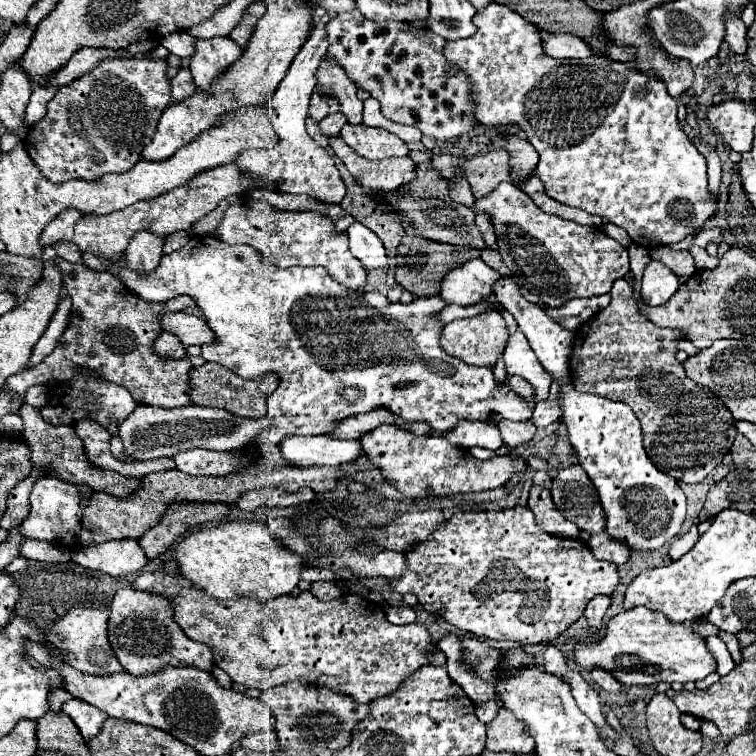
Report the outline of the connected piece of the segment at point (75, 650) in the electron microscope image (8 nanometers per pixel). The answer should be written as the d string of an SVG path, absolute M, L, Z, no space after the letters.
M88 602L88 606L78 606L72 608L64 618L56 620L50 624L50 628L44 630L44 638L48 644L52 644L64 662L68 662L72 668L84 672L84 674L94 674L94 676L104 676L112 672L120 672L122 666L116 660L110 642L108 642L108 632L106 632L106 622L108 622L110 610L102 602Z

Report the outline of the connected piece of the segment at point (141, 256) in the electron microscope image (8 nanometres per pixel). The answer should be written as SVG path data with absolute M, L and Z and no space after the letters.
M136 232L136 236L132 236L132 242L124 252L124 258L128 258L126 266L140 272L144 270L152 272L164 254L162 246L164 246L164 238L152 232Z

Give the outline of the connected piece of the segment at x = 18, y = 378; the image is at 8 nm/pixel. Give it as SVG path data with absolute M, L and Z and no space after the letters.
M60 256L52 258L52 262L62 270L64 286L68 290L68 296L72 298L70 324L64 330L64 334L58 340L52 354L48 354L38 366L28 368L28 370L8 378L8 382L4 384L4 390L8 390L12 396L24 398L24 394L26 394L26 390L30 386L46 384L48 380L60 380L60 382L70 380L74 376L72 368L86 364L100 378L116 382L118 386L124 386L138 404L150 404L150 406L160 406L160 408L180 408L180 406L192 404L188 394L186 394L186 390L188 390L188 372L192 368L190 360L188 358L182 358L182 360L160 358L152 350L152 346L154 346L154 340L162 334L162 314L180 312L180 310L184 310L188 306L194 306L194 300L190 296L178 296L178 298L172 298L168 302L146 302L146 300L138 298L136 294L132 294L130 290L126 290L126 286L108 272L94 272L94 270L86 268L84 264L72 264L72 262L68 262L68 260L60 258Z

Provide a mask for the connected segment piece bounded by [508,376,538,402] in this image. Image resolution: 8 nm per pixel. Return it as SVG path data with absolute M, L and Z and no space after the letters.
M508 376L508 384L510 384L510 388L512 388L522 400L526 400L526 402L538 402L538 398L536 398L536 394L534 394L534 388L532 388L530 382L526 382L524 378L520 378L520 376Z

